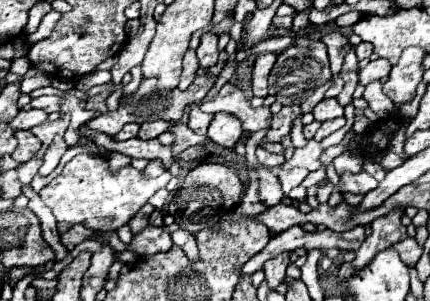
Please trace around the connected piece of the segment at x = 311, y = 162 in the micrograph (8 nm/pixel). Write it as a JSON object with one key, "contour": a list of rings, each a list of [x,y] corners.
{"contour":[[[309,140],[307,146],[303,146],[303,148],[295,148],[293,156],[291,156],[281,168],[289,170],[289,168],[299,166],[299,168],[307,168],[307,170],[313,172],[313,170],[317,170],[317,168],[321,166],[319,158],[321,158],[323,152],[325,152],[325,150],[321,148],[321,142],[317,142],[317,140]]]}

